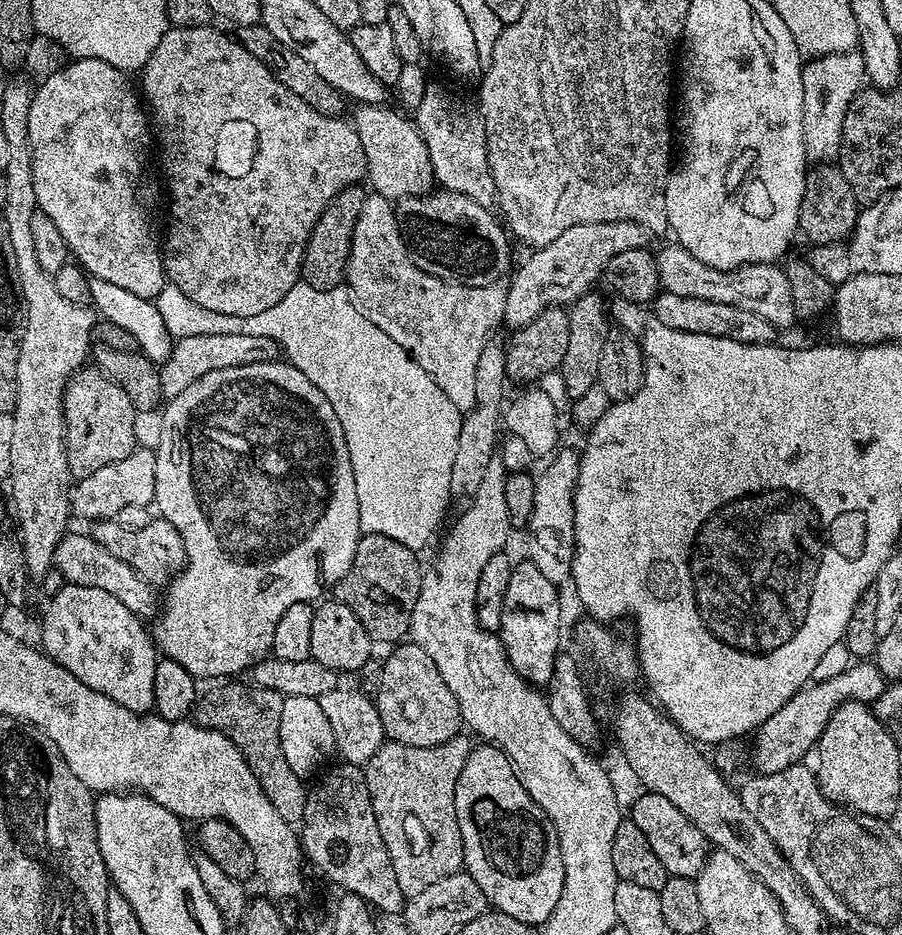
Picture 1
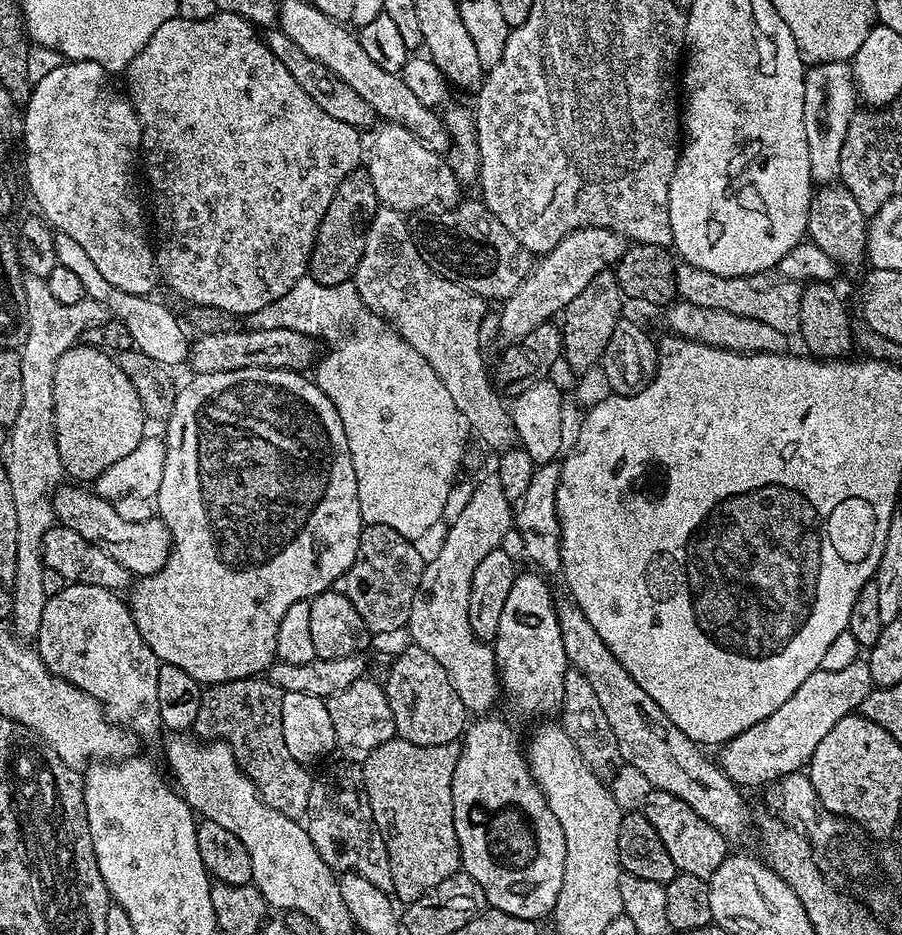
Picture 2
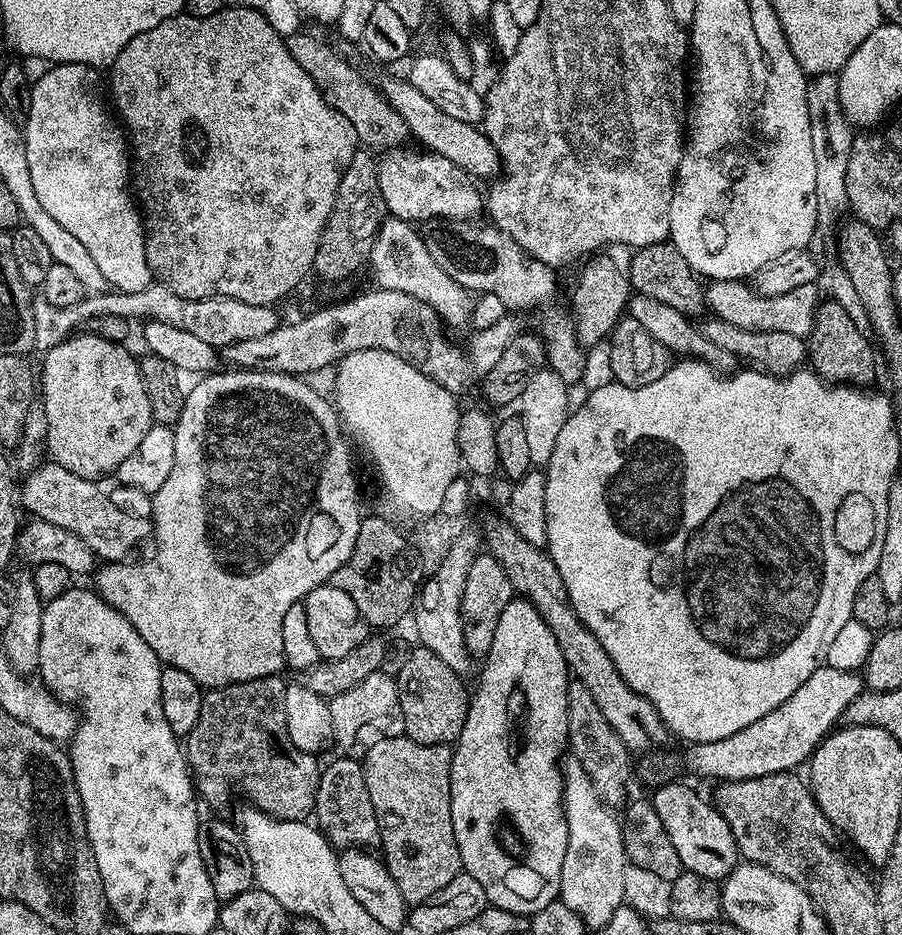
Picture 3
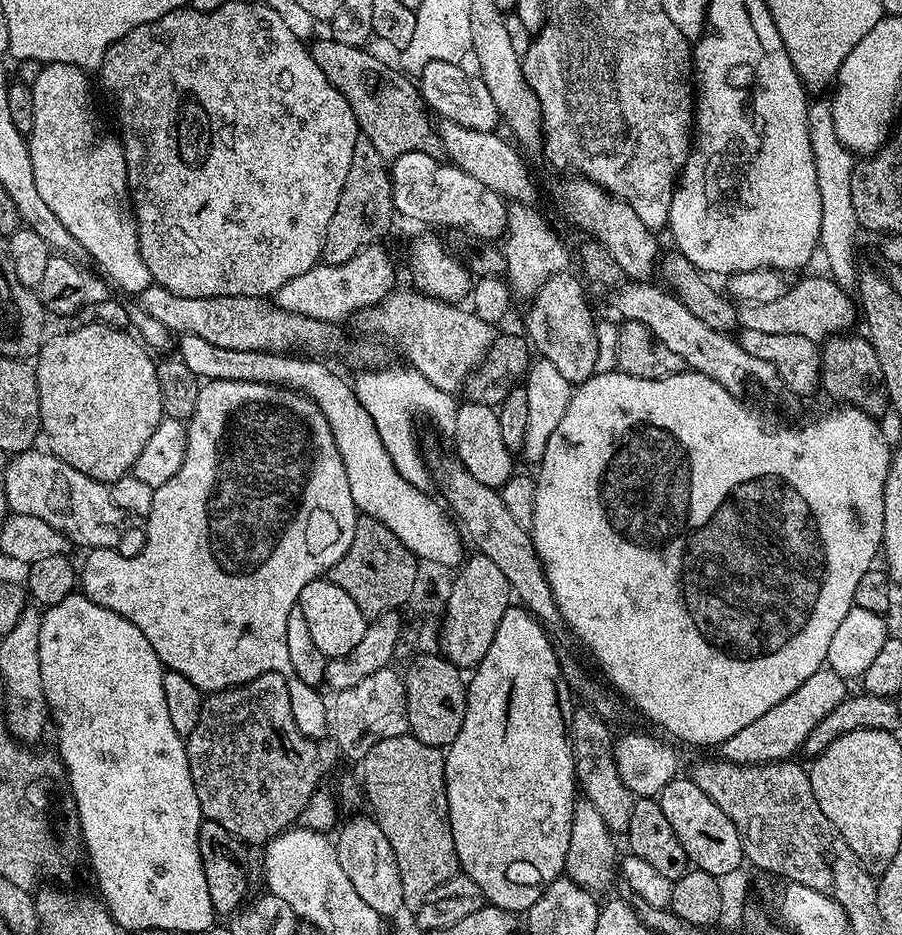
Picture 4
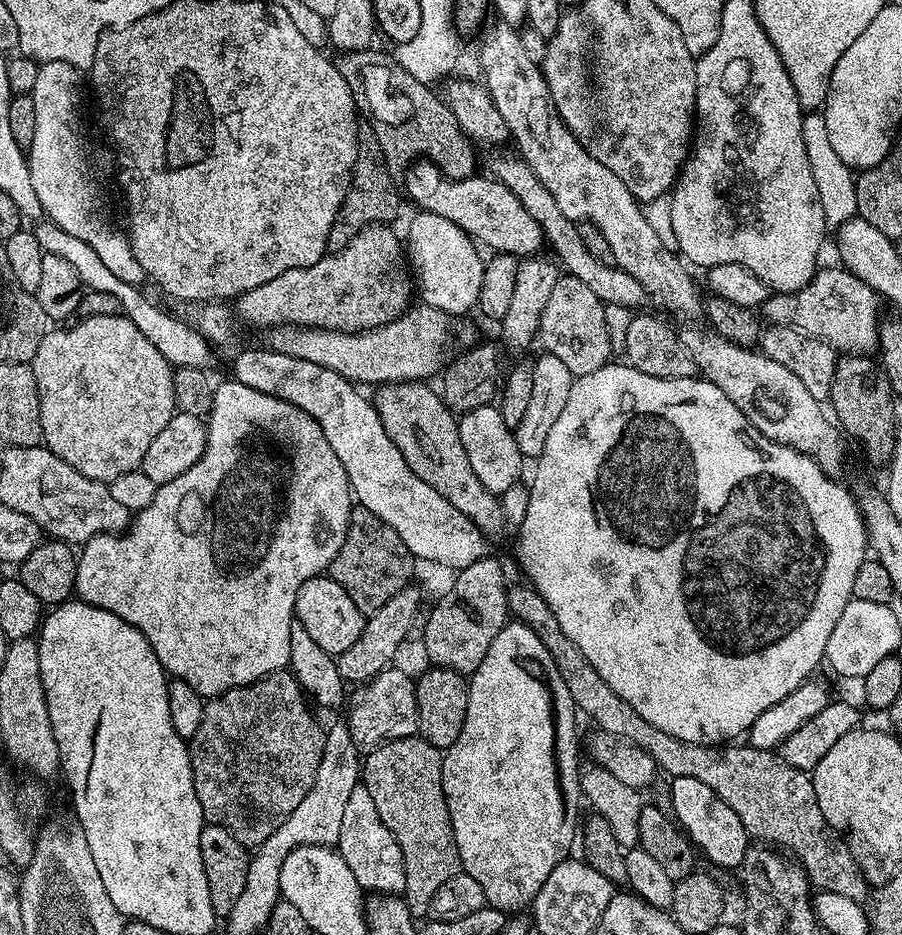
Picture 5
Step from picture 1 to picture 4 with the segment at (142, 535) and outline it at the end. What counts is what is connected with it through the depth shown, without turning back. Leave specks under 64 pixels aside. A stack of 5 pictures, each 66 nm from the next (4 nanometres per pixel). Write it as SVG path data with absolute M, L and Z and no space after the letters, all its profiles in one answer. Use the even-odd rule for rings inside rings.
M29 450L15 453L2 474L6 502L12 512L42 518L54 526L73 545L81 544L84 550L94 548L115 549L124 532L126 514L114 506L111 487L74 470L47 450Z

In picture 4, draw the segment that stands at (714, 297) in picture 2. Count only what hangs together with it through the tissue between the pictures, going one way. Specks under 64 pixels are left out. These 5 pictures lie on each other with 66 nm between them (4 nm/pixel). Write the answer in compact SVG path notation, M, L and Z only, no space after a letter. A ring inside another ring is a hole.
M827 275L808 276L793 283L775 302L745 304L739 309L741 329L760 330L767 334L798 334L803 338L823 342L833 334L844 334L852 323L857 323L858 308L845 289L838 287ZM853 304L853 305L852 305Z

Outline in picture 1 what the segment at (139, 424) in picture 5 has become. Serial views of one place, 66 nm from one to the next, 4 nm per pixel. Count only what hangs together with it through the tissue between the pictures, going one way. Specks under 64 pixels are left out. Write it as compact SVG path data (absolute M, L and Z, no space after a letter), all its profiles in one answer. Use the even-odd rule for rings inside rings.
M95 366L83 368L72 373L72 379L64 388L64 449L69 477L76 480L86 478L86 474L94 474L94 470L100 469L101 466L110 466L110 462L118 462L118 458L126 458L126 454L133 452L138 444L136 441L138 410L130 402L126 390L105 378L99 368Z

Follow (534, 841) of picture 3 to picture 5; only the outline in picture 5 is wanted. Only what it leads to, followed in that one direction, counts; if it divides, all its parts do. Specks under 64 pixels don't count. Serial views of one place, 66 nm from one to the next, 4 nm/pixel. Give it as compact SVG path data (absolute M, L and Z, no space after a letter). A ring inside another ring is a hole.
M512 618L504 625L503 630L490 642L490 650L486 650L486 658L482 658L482 666L471 673L468 680L468 697L466 698L466 722L462 722L462 734L458 734L458 742L450 746L443 753L442 786L446 794L446 806L450 810L454 838L458 846L461 869L482 886L485 901L491 907L499 908L505 914L516 914L519 908L527 909L542 890L546 878L550 878L550 870L560 863L556 856L560 856L560 848L564 848L564 816L560 816L560 796L556 796L556 772L552 772L552 720L548 720L548 696L544 696L545 688L540 688L520 664L516 664L516 656L524 652L524 648L536 648L538 634L530 630L521 620Z

